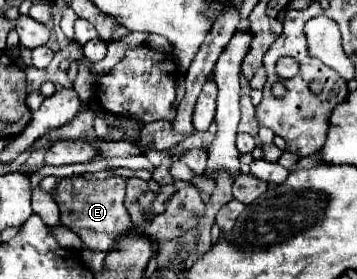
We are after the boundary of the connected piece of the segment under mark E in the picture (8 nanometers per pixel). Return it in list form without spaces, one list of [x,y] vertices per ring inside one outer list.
[[[84,176],[62,178],[56,188],[56,202],[62,210],[62,224],[80,236],[86,246],[94,246],[94,250],[108,252],[122,234],[132,228],[132,220],[124,208],[124,178],[104,178],[104,180],[88,180]]]

